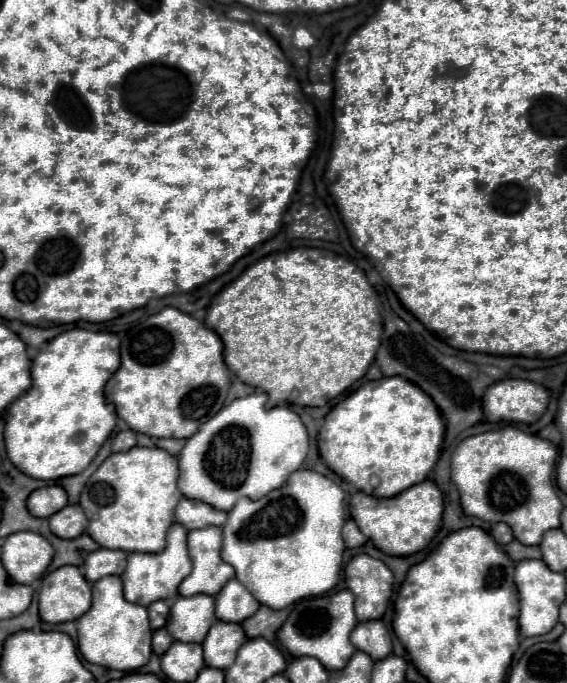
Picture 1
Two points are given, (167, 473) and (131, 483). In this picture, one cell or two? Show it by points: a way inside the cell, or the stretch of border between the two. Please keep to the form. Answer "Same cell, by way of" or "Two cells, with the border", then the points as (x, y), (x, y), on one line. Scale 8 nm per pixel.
Same cell, by way of (166, 470)

